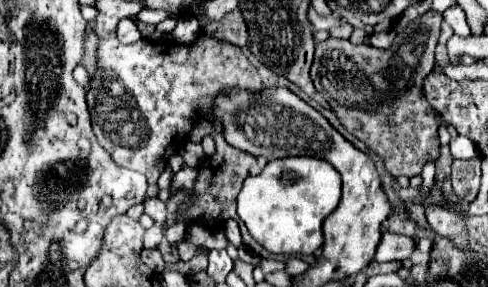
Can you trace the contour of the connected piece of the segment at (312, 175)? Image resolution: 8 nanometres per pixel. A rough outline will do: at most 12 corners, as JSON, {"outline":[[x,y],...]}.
{"outline":[[318,157],[246,177],[238,217],[270,253],[310,255],[340,203]]}

